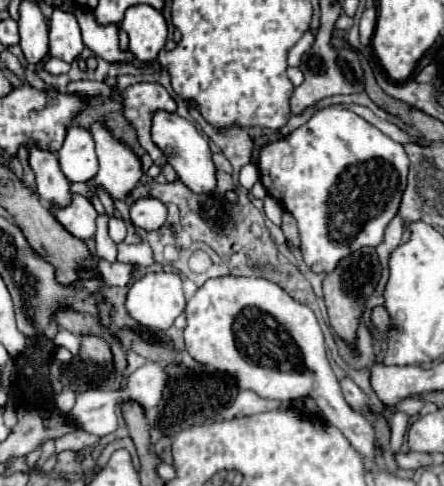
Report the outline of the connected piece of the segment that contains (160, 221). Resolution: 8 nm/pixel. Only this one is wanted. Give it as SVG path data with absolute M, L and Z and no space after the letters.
M152 197L138 199L130 207L130 219L140 229L146 229L146 231L160 229L166 223L166 205Z

